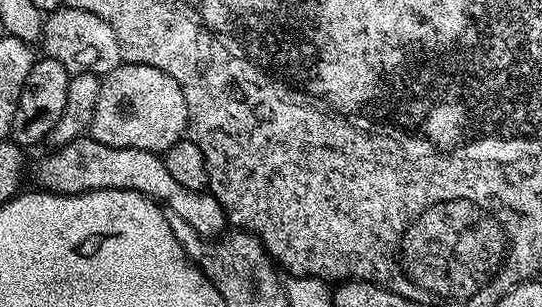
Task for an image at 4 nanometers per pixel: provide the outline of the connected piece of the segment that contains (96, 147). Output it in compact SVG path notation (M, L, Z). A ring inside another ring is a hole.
M84 136L52 149L50 153L48 158L43 158L39 162L39 182L43 185L40 187L44 191L53 194L88 194L90 190L132 190L138 194L146 194L148 198L166 207L170 213L181 216L181 220L185 220L185 224L189 224L189 228L193 228L193 232L197 232L204 240L214 240L228 229L227 214L214 193L190 190L177 184L177 180L173 180L173 176L170 175L169 168L165 168L162 157L153 152L137 148L109 148L96 138Z

